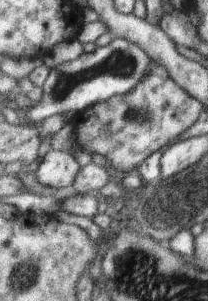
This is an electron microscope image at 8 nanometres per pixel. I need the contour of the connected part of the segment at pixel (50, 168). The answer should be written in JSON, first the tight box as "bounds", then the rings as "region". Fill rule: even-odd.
{"bounds":[35,150,80,191],"region":[[[50,150],[39,162],[35,174],[42,185],[63,191],[71,190],[79,171],[80,165],[70,150]]]}

